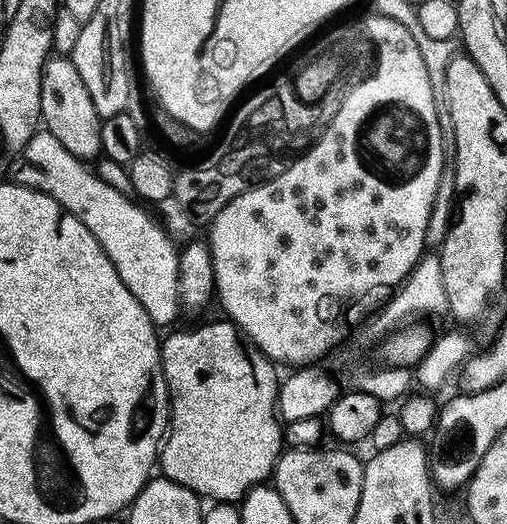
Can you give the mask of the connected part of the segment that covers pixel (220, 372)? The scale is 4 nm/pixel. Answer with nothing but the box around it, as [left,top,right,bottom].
[160,321,284,505]

